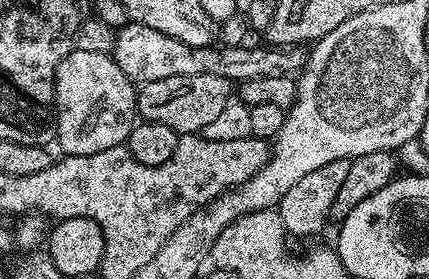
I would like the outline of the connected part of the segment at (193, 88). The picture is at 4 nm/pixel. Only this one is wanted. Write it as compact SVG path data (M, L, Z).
M167 76L167 80L146 82L138 89L137 112L146 122L167 124L167 128L175 128L178 136L200 134L203 128L207 128L207 124L211 124L211 120L223 113L223 108L227 108L234 94L234 83L223 76Z

